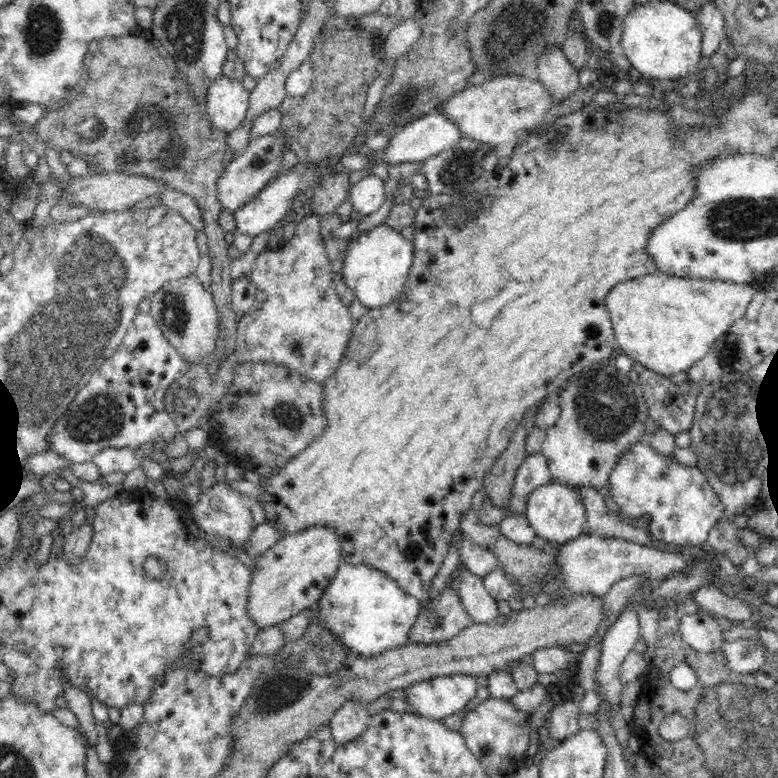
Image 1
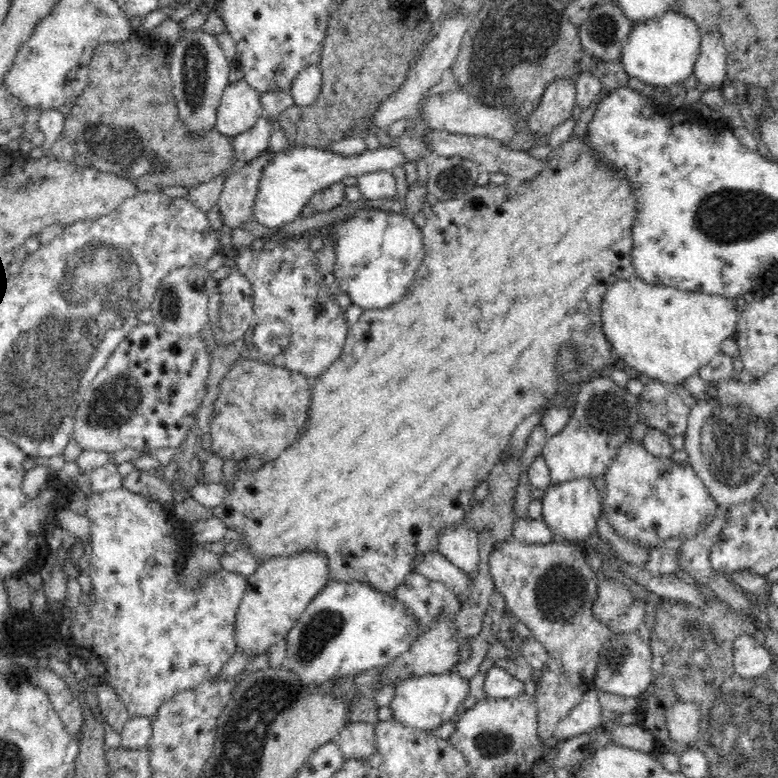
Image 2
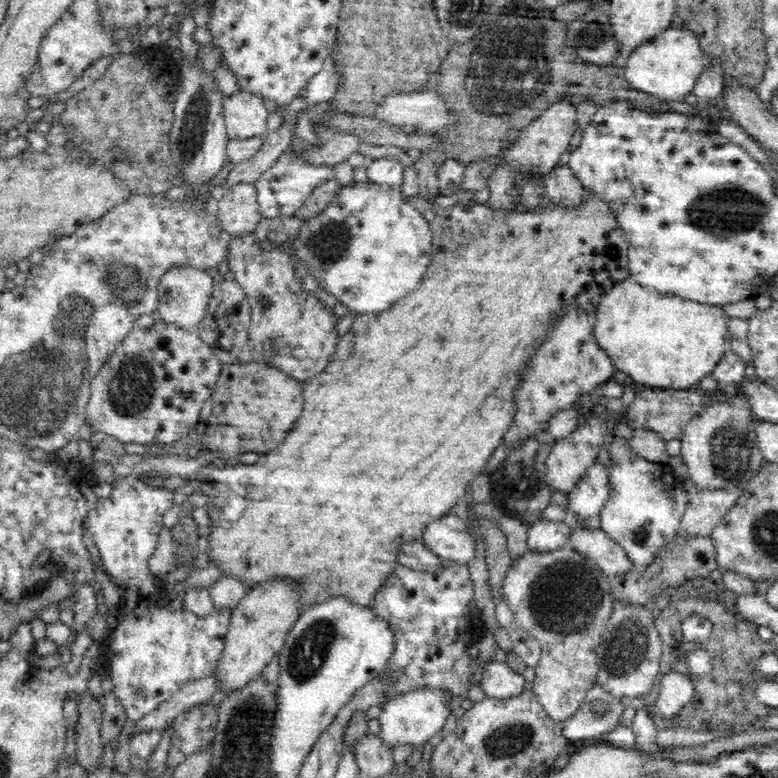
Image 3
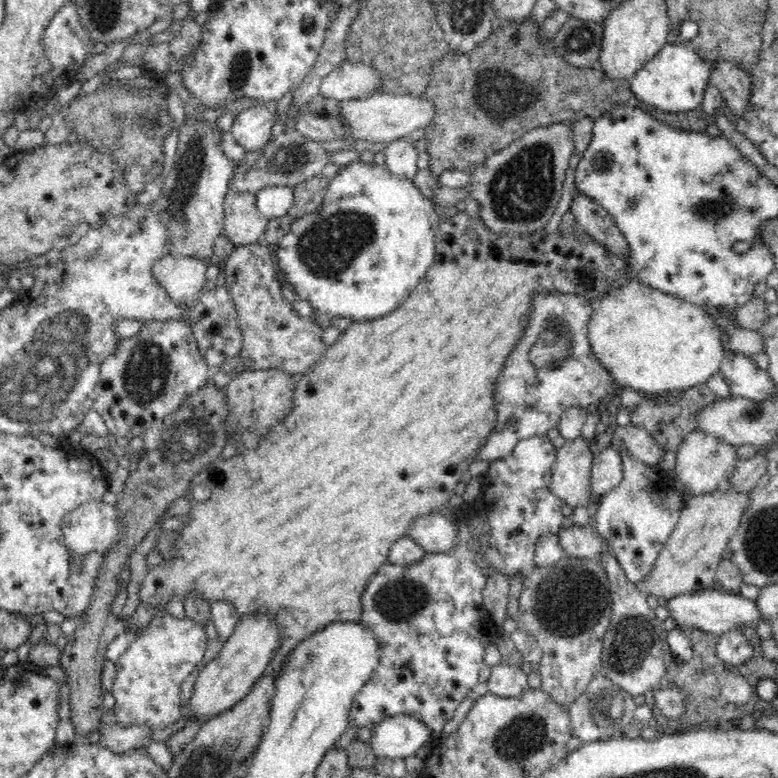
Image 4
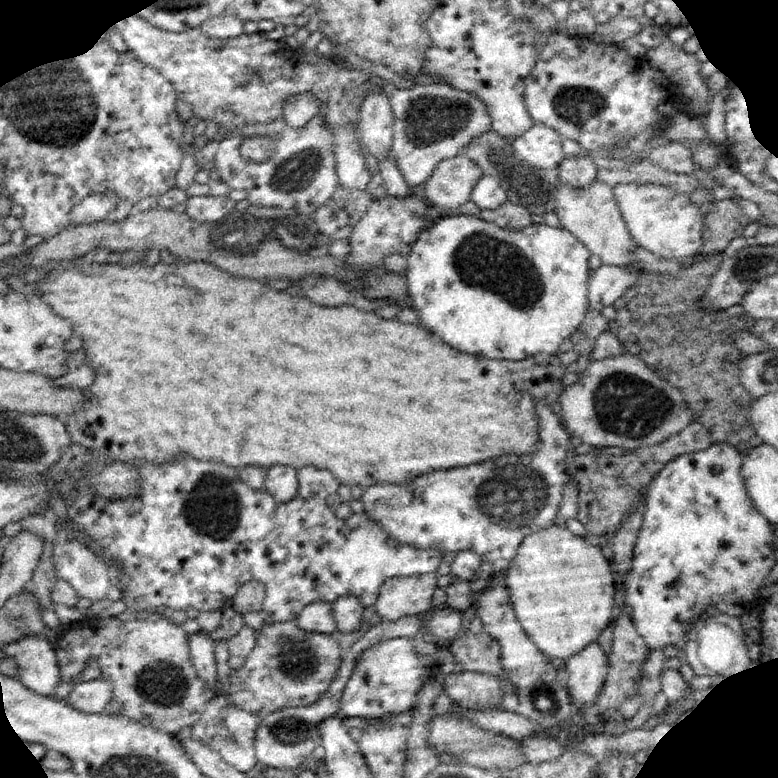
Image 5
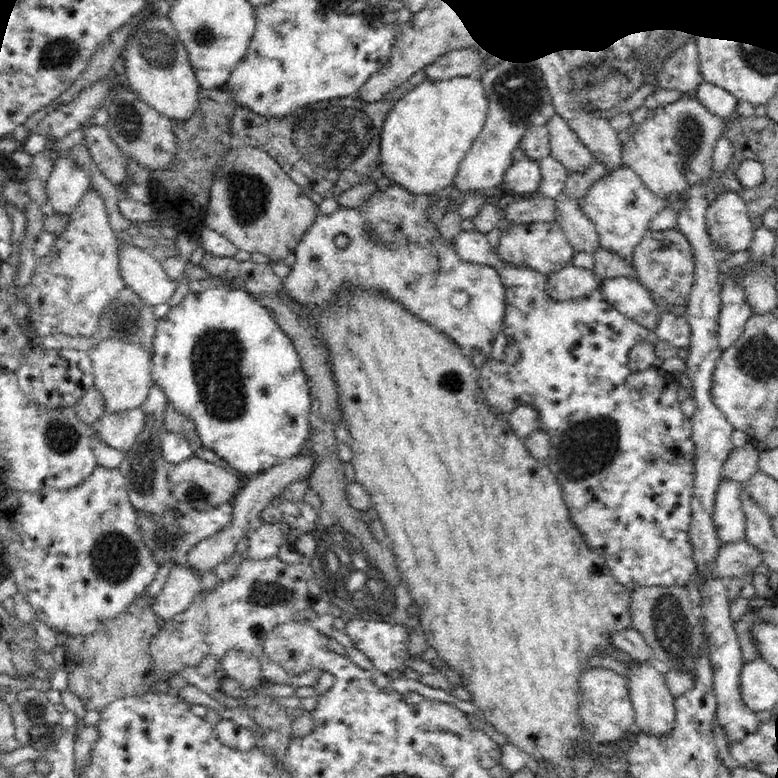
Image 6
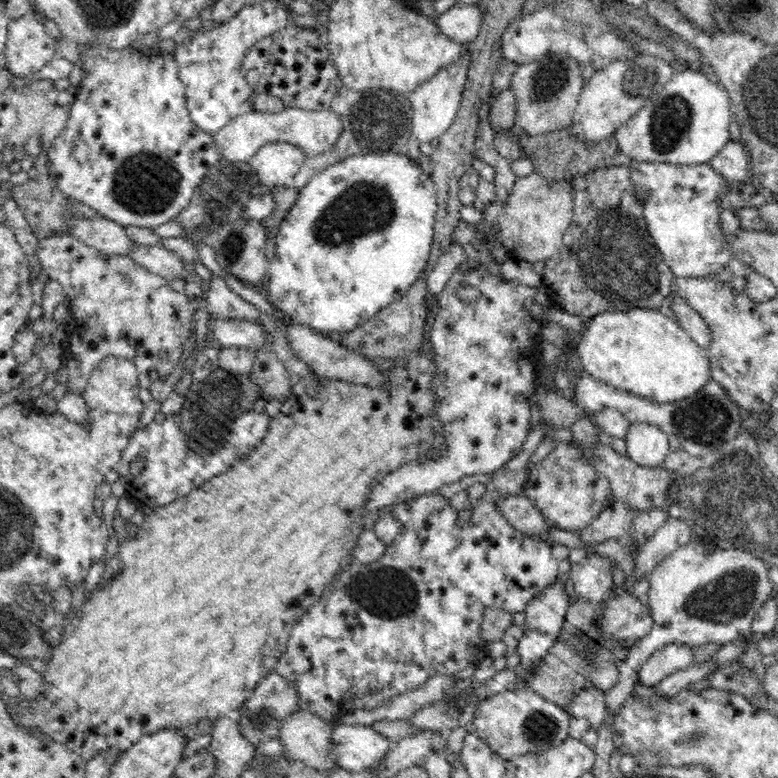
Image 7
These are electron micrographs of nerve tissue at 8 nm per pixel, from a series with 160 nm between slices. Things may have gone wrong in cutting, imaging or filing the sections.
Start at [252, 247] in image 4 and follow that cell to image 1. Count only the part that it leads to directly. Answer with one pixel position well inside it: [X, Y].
[298, 321]

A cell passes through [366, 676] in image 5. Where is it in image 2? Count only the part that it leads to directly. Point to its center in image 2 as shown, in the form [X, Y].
[648, 499]

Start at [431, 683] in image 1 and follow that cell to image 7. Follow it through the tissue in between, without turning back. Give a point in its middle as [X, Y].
[357, 748]

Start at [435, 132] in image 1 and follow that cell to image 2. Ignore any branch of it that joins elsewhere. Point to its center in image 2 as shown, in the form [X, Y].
[288, 182]

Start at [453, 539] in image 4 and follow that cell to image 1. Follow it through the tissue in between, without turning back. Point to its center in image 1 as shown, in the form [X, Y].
[480, 561]

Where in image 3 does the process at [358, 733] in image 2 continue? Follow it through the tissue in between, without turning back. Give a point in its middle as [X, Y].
[375, 760]

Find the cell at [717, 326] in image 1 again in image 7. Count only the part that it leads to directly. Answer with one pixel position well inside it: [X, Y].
[641, 351]

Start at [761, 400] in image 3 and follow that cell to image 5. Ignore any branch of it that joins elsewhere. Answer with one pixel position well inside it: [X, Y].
[586, 671]

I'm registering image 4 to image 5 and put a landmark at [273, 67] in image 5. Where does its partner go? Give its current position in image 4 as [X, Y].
[53, 325]

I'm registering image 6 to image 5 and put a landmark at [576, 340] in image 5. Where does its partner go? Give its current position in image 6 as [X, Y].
[228, 281]

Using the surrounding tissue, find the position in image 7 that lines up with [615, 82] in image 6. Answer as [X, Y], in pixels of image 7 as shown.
[751, 509]

